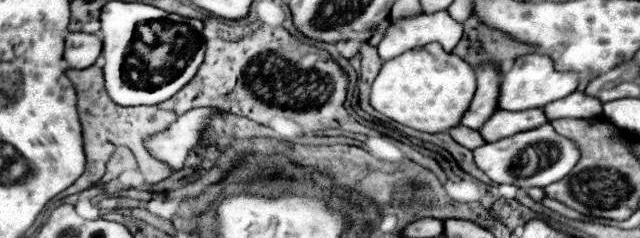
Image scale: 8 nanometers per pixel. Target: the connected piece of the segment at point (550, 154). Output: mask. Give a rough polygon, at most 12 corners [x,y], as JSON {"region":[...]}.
{"region":[[550,123],[474,149],[490,181],[544,187],[580,153]]}

